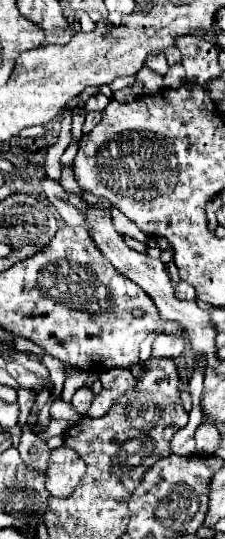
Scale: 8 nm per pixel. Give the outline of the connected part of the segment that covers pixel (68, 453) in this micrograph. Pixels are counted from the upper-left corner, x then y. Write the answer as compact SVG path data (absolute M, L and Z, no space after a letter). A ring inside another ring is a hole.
M60 446L52 450L48 470L46 470L46 488L56 498L66 498L78 486L82 474L86 472L86 464L76 456L70 448Z

